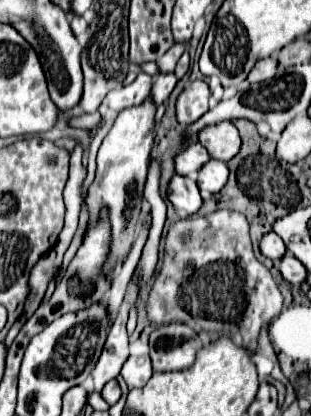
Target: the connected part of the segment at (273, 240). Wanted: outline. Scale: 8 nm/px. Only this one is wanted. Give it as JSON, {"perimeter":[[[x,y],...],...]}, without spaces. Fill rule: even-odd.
{"perimeter":[[[267,232],[267,234],[263,234],[263,238],[259,240],[259,250],[261,250],[263,256],[271,258],[275,264],[279,262],[277,258],[279,258],[281,254],[287,252],[285,246],[283,246],[283,242],[281,242],[281,238],[277,238],[275,232]]]}

